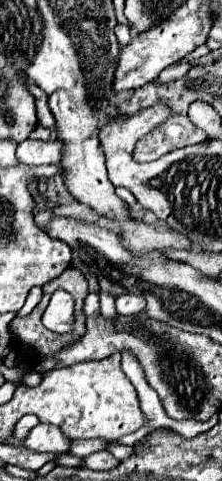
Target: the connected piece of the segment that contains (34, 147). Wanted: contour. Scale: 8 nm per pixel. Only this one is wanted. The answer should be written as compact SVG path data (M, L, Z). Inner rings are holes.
M25 140L17 148L17 158L27 166L59 164L63 156L63 144L59 140Z

